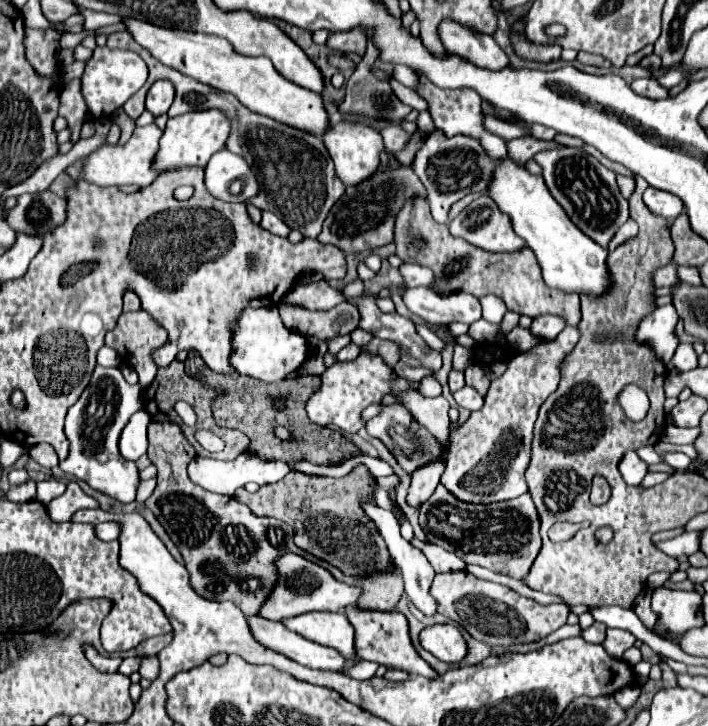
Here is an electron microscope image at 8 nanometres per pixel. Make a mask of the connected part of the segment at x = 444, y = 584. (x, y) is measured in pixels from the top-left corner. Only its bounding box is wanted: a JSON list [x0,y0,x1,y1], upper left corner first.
[429,570,569,646]

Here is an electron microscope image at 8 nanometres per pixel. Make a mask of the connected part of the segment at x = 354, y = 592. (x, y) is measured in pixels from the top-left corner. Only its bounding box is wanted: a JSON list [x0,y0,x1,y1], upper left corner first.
[257,552,361,620]

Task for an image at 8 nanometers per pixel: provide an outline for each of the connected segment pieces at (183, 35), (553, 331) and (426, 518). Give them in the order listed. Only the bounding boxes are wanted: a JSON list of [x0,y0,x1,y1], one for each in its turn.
[[121,18,329,136],[531,314,565,340],[419,484,541,580]]

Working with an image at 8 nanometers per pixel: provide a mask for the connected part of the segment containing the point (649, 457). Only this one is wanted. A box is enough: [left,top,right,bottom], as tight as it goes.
[637,446,663,466]

